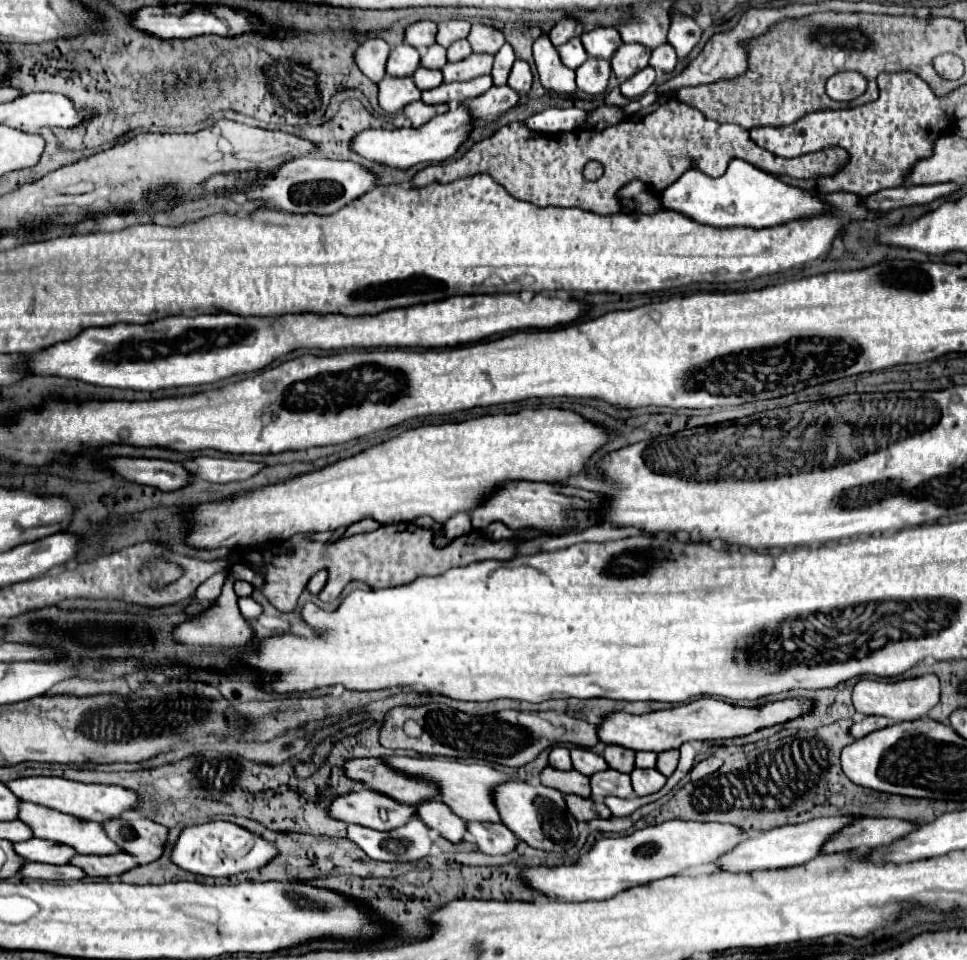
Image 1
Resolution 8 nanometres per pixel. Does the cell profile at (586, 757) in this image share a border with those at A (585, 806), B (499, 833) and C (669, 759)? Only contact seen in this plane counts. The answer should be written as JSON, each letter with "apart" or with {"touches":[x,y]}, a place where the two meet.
{"A":"apart","B":"apart","C":"apart"}

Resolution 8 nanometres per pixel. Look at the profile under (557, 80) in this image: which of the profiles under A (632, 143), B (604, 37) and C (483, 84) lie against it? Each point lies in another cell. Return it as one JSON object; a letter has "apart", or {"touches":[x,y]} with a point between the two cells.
{"A":"apart","B":"apart","C":"apart"}

